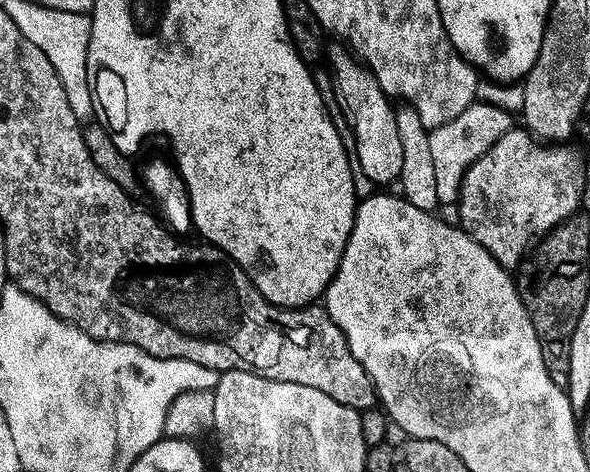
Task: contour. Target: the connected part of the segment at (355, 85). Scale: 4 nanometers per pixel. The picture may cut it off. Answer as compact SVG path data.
M339 47L340 49L336 49L332 53L332 77L336 80L336 93L340 96L340 101L344 104L344 113L348 116L348 123L352 127L352 141L350 137L350 145L354 150L354 165L358 170L359 176L363 178L365 177L368 181L373 181L374 184L378 185L376 187L388 187L384 185L388 185L397 180L399 178L400 172L402 171L402 139L398 139L398 123L396 122L396 109L394 108L393 102L384 94L382 91L382 87L378 83L378 79L374 77L371 71L364 65L363 61L357 59L347 48Z

